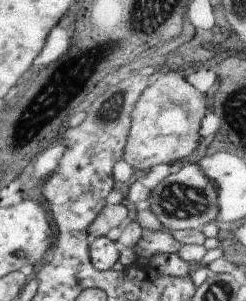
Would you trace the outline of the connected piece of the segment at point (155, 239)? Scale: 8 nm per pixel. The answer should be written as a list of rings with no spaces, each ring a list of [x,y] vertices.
[[[143,231],[140,245],[136,245],[137,263],[148,263],[160,253],[178,254],[184,246],[176,241],[170,231]]]

